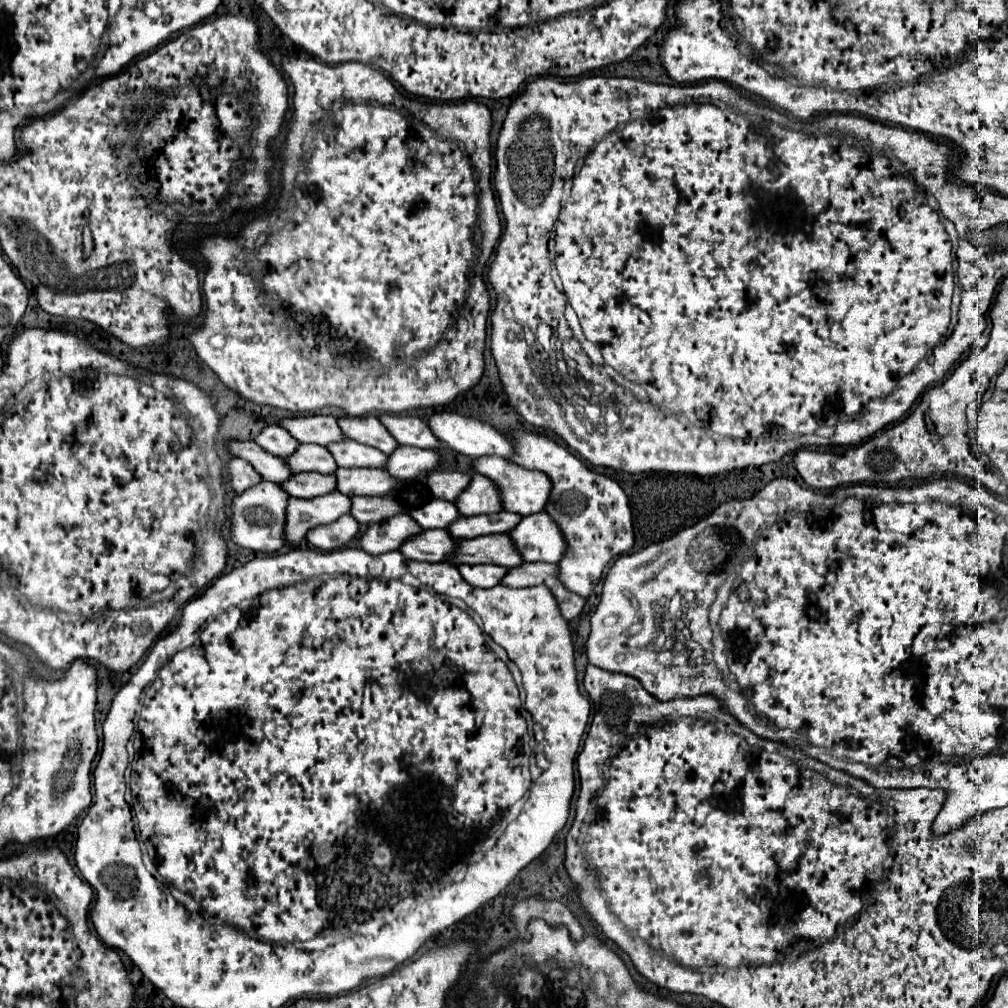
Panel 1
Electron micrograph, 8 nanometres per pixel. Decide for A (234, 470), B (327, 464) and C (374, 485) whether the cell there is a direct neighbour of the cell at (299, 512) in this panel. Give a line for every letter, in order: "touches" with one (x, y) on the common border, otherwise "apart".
A: apart
B: apart
C: touches (342, 493)

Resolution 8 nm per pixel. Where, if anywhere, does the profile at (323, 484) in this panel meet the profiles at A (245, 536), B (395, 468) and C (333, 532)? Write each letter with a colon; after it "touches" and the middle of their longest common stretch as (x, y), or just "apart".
A: touches (283, 490)
B: apart
C: apart

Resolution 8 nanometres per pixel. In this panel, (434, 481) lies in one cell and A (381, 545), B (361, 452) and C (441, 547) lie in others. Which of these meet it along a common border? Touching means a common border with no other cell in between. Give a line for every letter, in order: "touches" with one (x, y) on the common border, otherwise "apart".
A: apart
B: apart
C: apart

